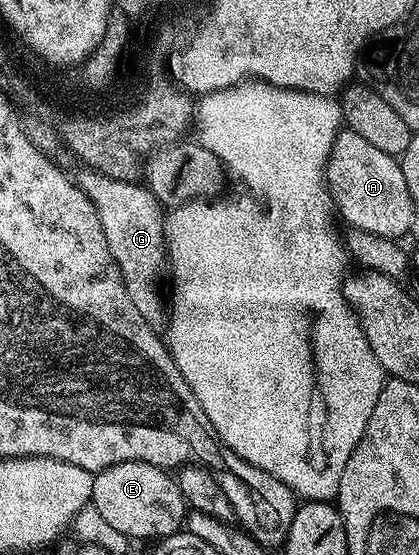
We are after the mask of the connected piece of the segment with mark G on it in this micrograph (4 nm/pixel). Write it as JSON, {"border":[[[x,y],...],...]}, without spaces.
{"border":[[[86,168],[82,175],[77,175],[76,181],[83,192],[92,200],[96,208],[96,216],[100,216],[100,228],[104,228],[104,240],[108,240],[108,248],[120,268],[120,276],[124,280],[125,290],[129,298],[136,305],[136,310],[145,320],[146,326],[156,333],[165,333],[169,326],[169,307],[164,300],[164,282],[162,273],[168,270],[168,251],[166,249],[166,218],[164,207],[158,198],[150,191],[149,186],[137,181],[109,179],[108,176],[98,174],[97,171]]]}

